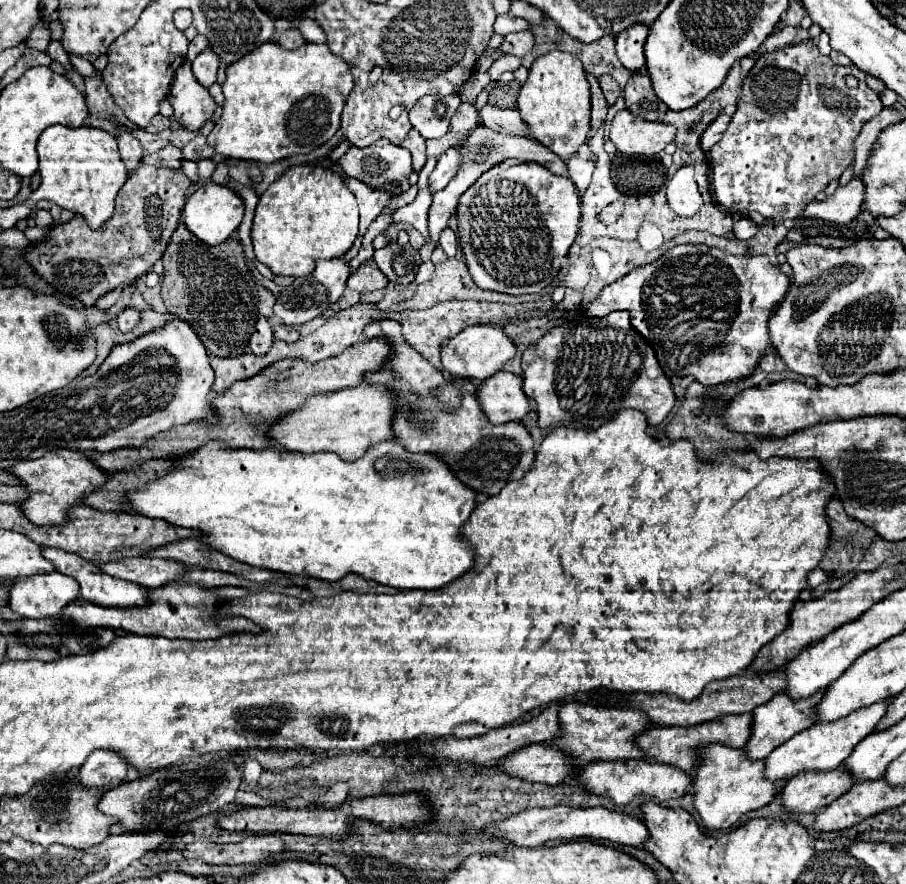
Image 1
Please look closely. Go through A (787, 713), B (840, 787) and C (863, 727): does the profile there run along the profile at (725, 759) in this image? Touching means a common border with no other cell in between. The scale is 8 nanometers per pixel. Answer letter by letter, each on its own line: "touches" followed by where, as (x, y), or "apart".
A: touches (751, 757)
B: touches (783, 787)
C: touches (768, 778)

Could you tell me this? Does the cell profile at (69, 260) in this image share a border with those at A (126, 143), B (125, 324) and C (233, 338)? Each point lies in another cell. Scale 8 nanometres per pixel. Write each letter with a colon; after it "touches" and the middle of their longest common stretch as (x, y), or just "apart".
A: touches (136, 168)
B: apart
C: touches (169, 239)

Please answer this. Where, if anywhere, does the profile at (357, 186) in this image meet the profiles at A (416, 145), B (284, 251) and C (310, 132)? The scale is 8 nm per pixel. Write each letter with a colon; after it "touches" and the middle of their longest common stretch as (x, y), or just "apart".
A: apart
B: touches (356, 202)
C: apart

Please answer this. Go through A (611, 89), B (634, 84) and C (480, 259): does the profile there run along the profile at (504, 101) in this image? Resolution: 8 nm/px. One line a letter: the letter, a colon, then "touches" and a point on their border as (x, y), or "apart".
A: apart
B: apart
C: apart

